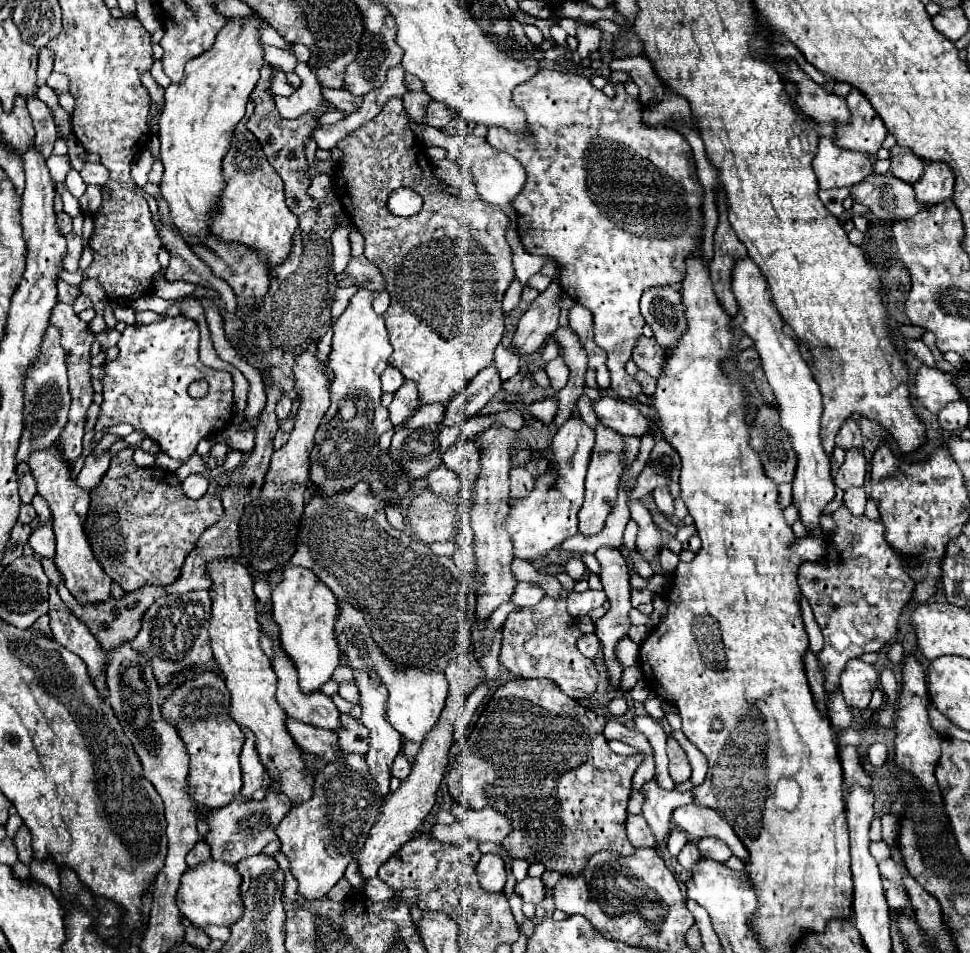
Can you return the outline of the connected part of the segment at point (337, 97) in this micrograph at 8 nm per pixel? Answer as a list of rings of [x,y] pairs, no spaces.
[[[323,90],[323,98],[333,104],[337,110],[343,110],[347,114],[351,114],[353,110],[359,110],[361,106],[361,98],[349,94],[347,90]]]

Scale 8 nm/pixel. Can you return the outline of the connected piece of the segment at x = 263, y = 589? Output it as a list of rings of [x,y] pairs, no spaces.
[[[261,578],[261,580],[255,582],[255,594],[257,594],[257,598],[259,598],[259,602],[261,602],[263,606],[271,608],[271,602],[269,602],[269,594],[271,594],[271,590],[269,590],[269,586],[265,584],[265,578]]]

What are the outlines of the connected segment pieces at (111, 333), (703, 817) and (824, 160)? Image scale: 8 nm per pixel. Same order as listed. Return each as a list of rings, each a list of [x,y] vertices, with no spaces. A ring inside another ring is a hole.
[[[105,330],[103,334],[95,334],[95,338],[101,342],[101,348],[105,350],[105,348],[109,348],[109,346],[115,346],[117,344],[117,340],[121,338],[121,334],[117,332],[117,330]]]
[[[697,804],[681,806],[681,808],[673,810],[673,822],[683,832],[687,832],[689,838],[695,838],[695,840],[701,840],[705,836],[719,838],[731,848],[733,856],[737,856],[741,860],[747,858],[747,848],[741,844],[741,840],[733,832],[733,828],[711,808],[697,806]]]
[[[821,136],[813,170],[817,174],[819,188],[829,190],[863,182],[871,174],[873,164],[867,154],[843,150],[833,144],[831,136]]]

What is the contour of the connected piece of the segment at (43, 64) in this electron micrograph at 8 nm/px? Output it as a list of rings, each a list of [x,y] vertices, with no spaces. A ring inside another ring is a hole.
[[[46,47],[39,49],[40,57],[37,68],[37,86],[46,84],[48,76],[53,70],[53,55],[52,52]]]

